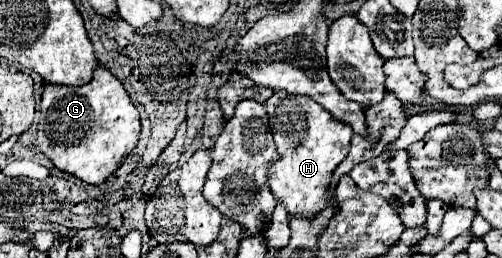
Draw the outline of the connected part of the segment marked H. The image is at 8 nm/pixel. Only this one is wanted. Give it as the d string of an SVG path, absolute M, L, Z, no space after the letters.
M274 92L264 106L280 154L278 164L270 168L268 186L274 198L286 206L286 212L290 216L314 218L318 212L330 206L328 188L332 182L332 174L336 166L348 156L350 138L354 132L348 124L332 120L330 112L326 112L308 96Z

